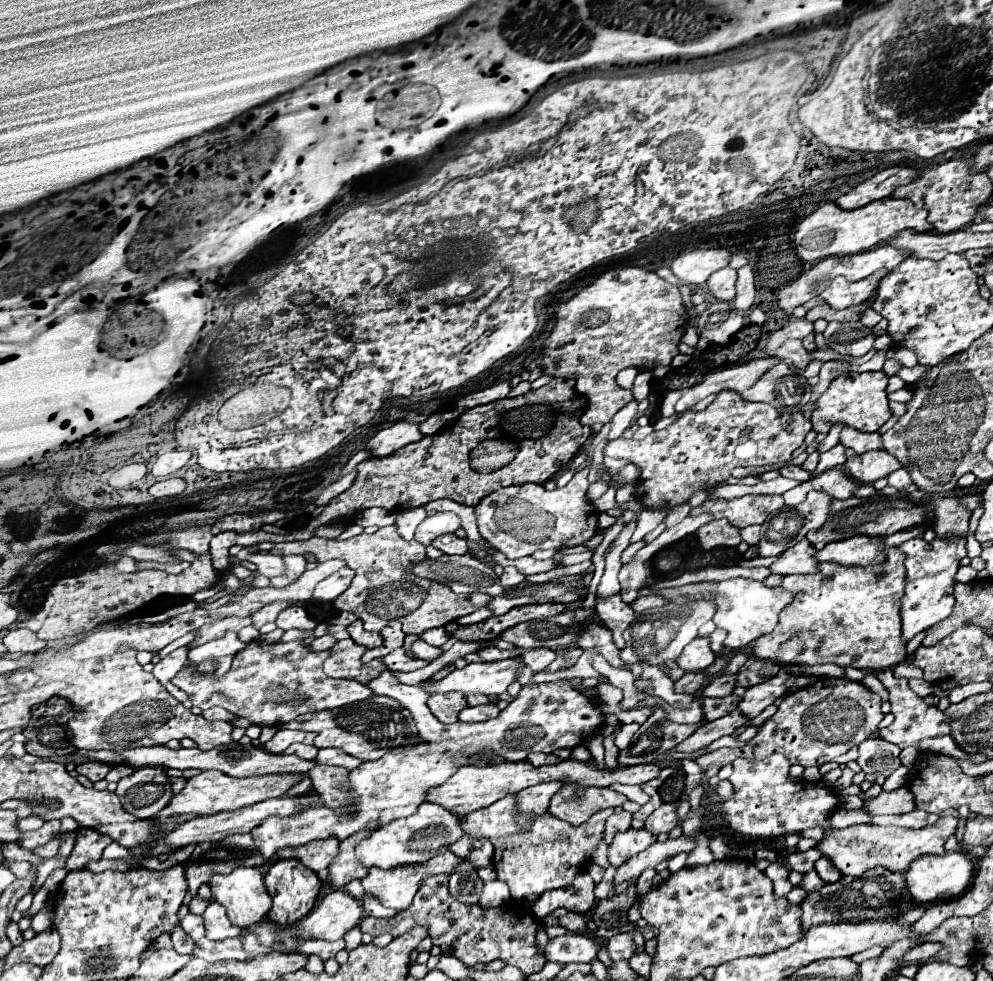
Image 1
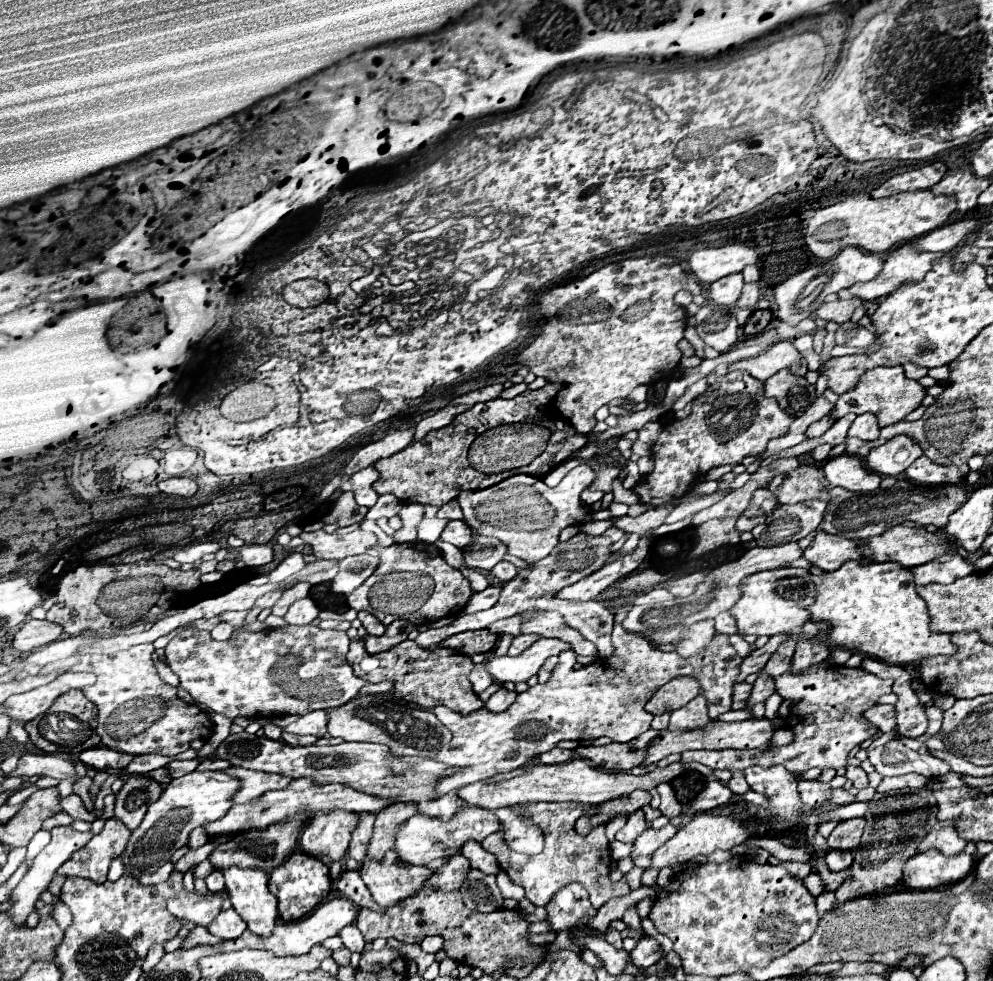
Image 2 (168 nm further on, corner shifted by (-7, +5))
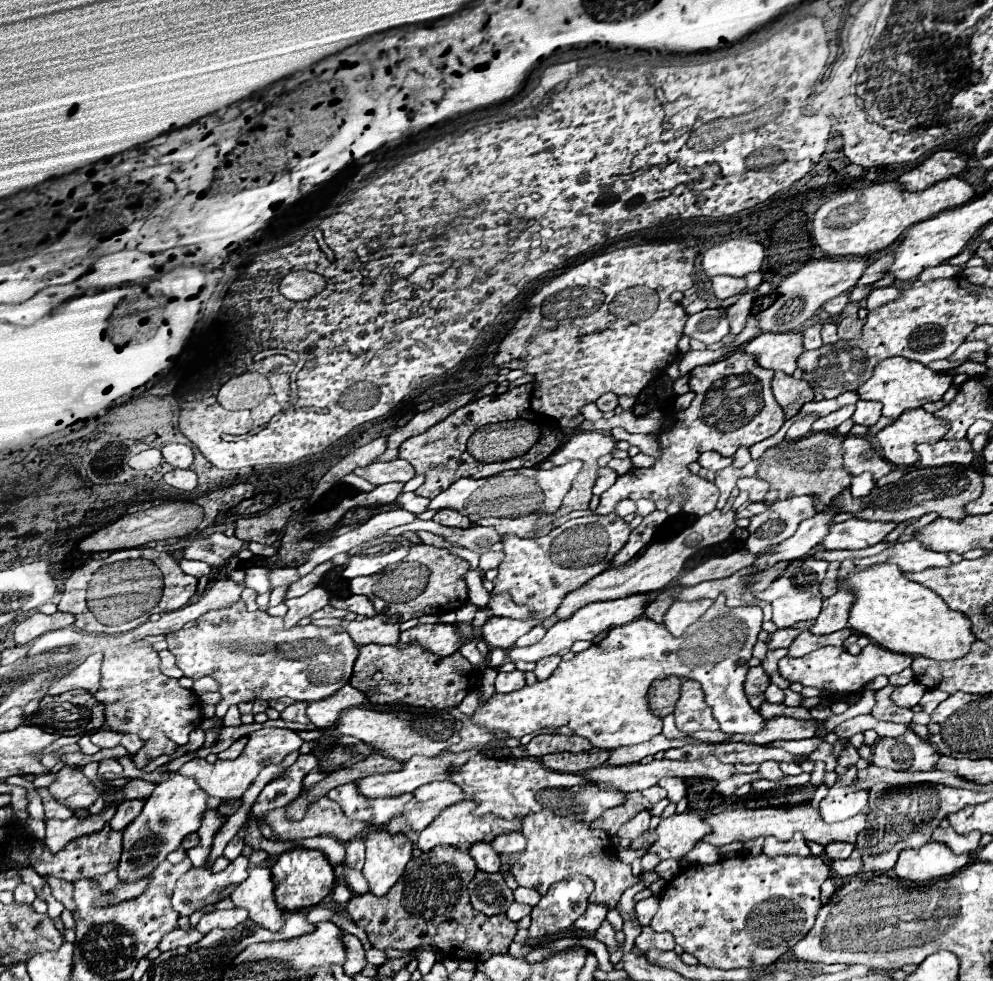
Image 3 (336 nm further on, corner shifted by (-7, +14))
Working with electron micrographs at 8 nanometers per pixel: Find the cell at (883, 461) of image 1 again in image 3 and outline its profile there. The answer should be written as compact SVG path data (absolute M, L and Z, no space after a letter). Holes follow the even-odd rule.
M906 409L896 421L876 433L878 447L886 461L894 465L914 465L920 443L936 443L948 433L950 425L924 409Z

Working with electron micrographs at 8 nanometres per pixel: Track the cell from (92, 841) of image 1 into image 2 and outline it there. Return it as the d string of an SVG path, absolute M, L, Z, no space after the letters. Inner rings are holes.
M110 818L100 834L96 834L86 846L72 854L72 858L64 862L64 866L60 866L58 874L92 878L98 884L106 882L108 866L116 856L124 852L128 838L130 830L122 822Z

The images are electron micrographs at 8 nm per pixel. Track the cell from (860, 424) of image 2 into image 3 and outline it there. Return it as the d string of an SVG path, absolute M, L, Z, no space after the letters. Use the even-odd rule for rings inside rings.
M858 401L852 419L854 419L854 423L872 427L880 419L880 415L882 415L880 409L882 409L882 405L878 401Z

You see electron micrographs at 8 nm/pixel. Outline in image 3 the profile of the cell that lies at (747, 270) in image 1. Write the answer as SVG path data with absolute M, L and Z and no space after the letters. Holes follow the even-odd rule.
M742 293L740 299L726 309L726 319L730 323L730 333L732 335L738 335L744 329L746 319L752 311L752 303L754 303L754 295L752 293Z

